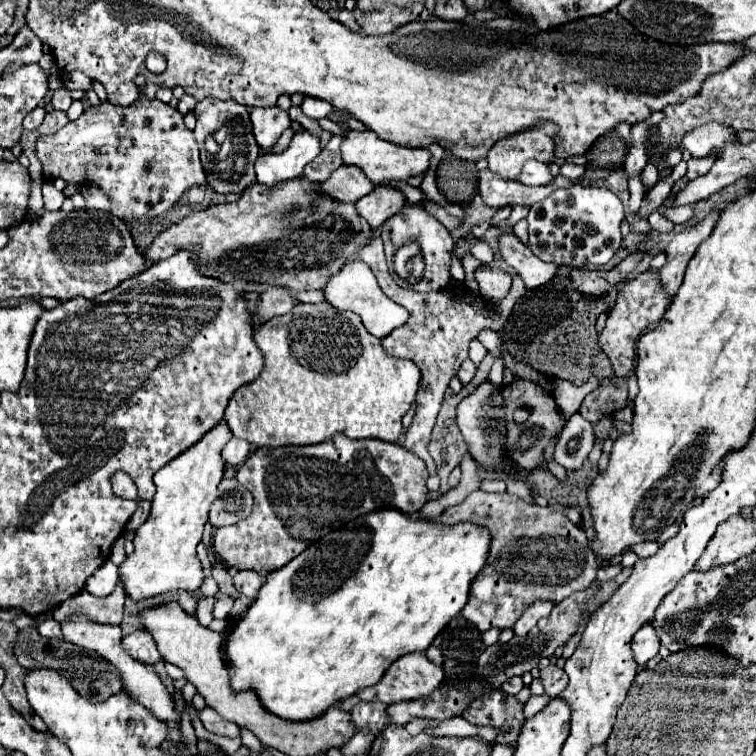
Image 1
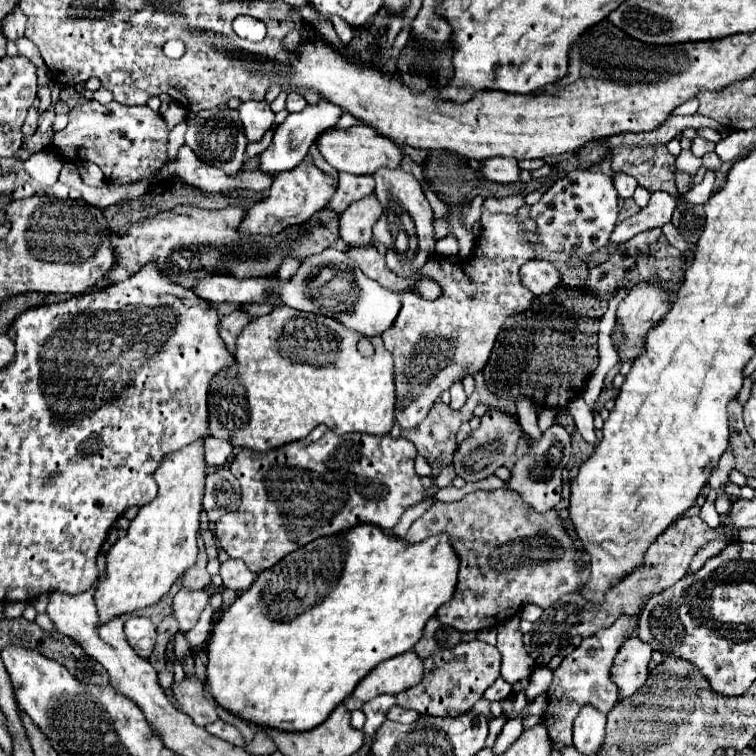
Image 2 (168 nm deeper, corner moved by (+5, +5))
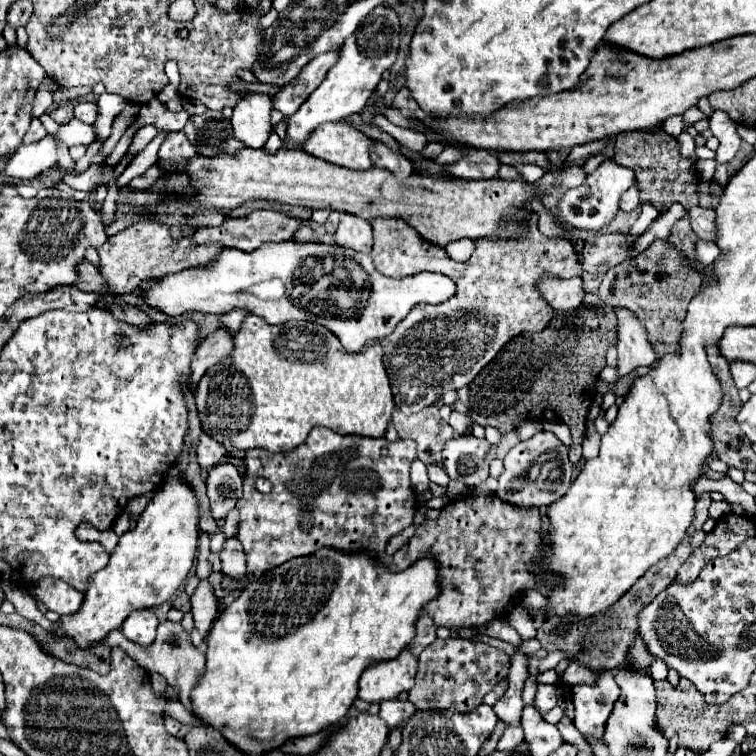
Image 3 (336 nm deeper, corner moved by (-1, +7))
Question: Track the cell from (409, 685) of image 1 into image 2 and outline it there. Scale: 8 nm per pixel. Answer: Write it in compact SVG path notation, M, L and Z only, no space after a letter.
M407 651L371 669L367 677L359 681L353 695L365 703L381 693L397 695L403 689L411 689L421 679L423 679L423 661L413 651Z

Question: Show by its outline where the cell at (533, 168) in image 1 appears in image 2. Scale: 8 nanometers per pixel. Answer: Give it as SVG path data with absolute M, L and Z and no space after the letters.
M489 157L481 161L479 171L485 179L497 183L515 183L519 179L517 161L511 157Z

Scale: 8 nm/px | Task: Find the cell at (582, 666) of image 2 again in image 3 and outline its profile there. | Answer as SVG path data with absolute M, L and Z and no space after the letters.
M569 663L569 667L559 675L559 679L561 679L559 683L563 687L573 687L573 685L581 685L581 683L593 685L599 675L601 675L601 671L593 671L591 667L585 667L579 663Z

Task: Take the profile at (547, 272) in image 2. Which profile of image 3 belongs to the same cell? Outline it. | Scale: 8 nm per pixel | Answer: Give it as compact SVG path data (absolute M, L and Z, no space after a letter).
M541 275L537 281L537 289L557 311L575 311L583 303L581 277L563 279L557 275Z

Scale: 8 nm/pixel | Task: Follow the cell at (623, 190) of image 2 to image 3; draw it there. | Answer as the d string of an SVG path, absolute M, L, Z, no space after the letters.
M633 183L633 185L625 191L625 195L623 195L623 199L621 199L621 209L623 209L623 211L633 211L633 209L639 207L639 203L641 203L639 185Z

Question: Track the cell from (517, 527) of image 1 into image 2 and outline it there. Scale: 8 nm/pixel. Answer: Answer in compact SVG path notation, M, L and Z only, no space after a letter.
M507 489L473 491L457 503L433 503L409 527L403 541L419 543L439 533L449 535L459 557L459 579L451 601L437 611L437 619L459 631L493 629L517 615L525 603L547 609L561 595L579 591L589 579L589 555L573 547L557 511L537 513Z

